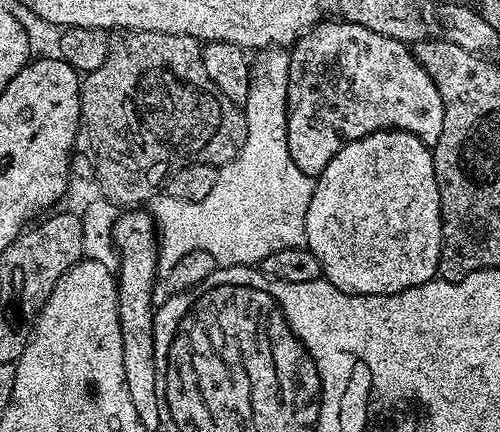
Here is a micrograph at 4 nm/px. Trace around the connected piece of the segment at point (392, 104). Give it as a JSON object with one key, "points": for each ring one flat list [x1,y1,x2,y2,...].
{"points":[[343,20,335,21,317,21,311,29,301,33,295,39,294,45,296,44,296,47,291,47,290,50,288,59,288,155,292,157,296,167,309,176,319,175,324,165,327,164,333,154,344,146,345,142,352,142,355,138,372,134,376,130,387,130,389,128,406,130,408,133,413,134,414,137,422,139,425,144,435,143,437,136,444,131,442,96,438,96,438,88,434,84,434,80,430,80,428,73,416,63,416,57,413,56,411,49,405,43,382,36,362,24,354,24]]}

